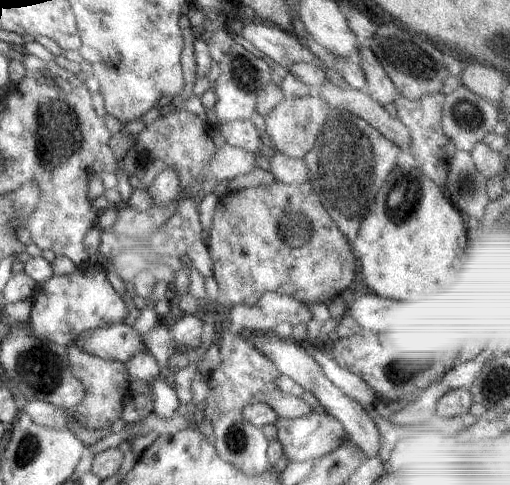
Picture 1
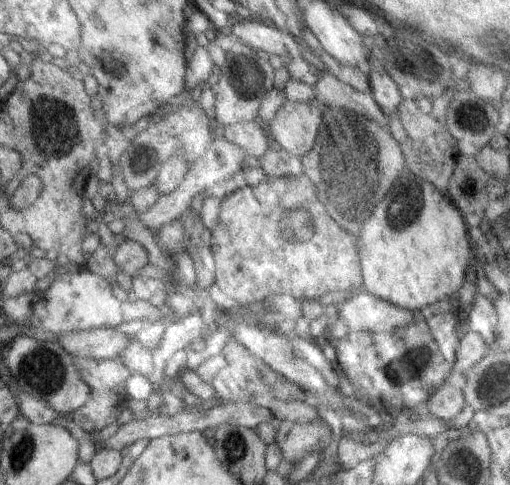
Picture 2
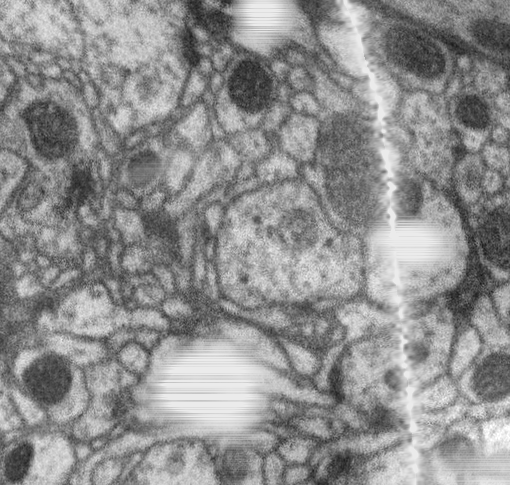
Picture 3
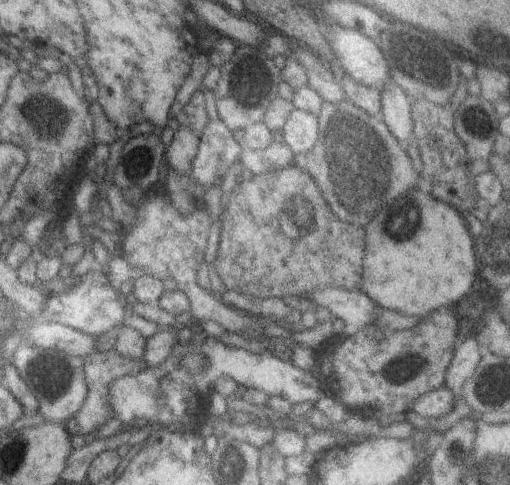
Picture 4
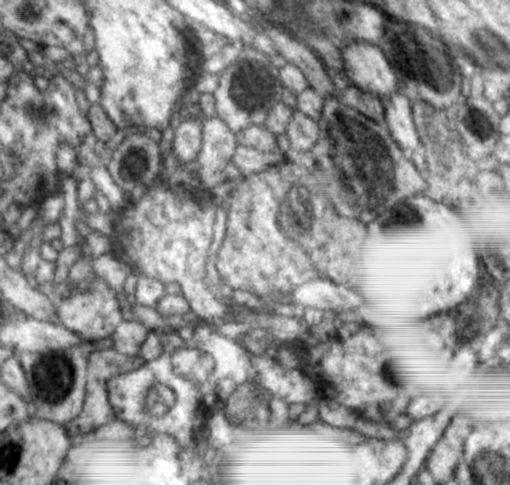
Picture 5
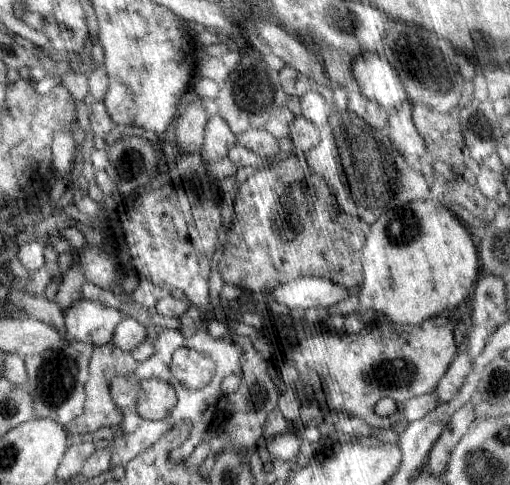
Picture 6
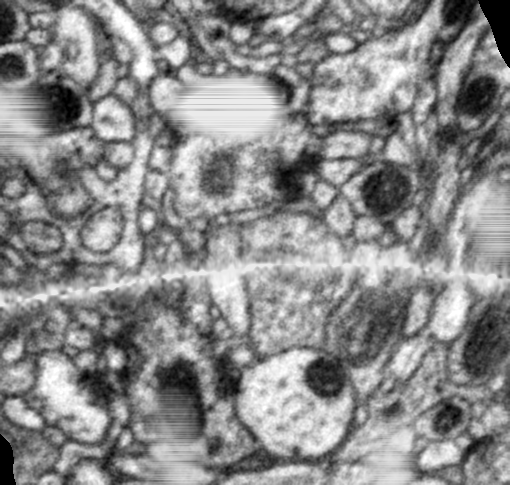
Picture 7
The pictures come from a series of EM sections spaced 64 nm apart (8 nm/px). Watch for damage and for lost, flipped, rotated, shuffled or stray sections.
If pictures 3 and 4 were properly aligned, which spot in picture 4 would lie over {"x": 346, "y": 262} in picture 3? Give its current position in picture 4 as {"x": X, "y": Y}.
{"x": 345, "y": 255}

